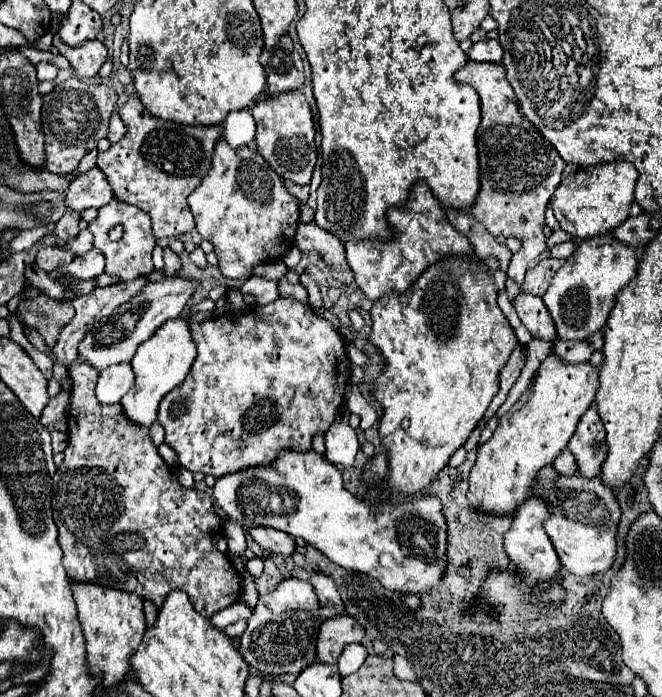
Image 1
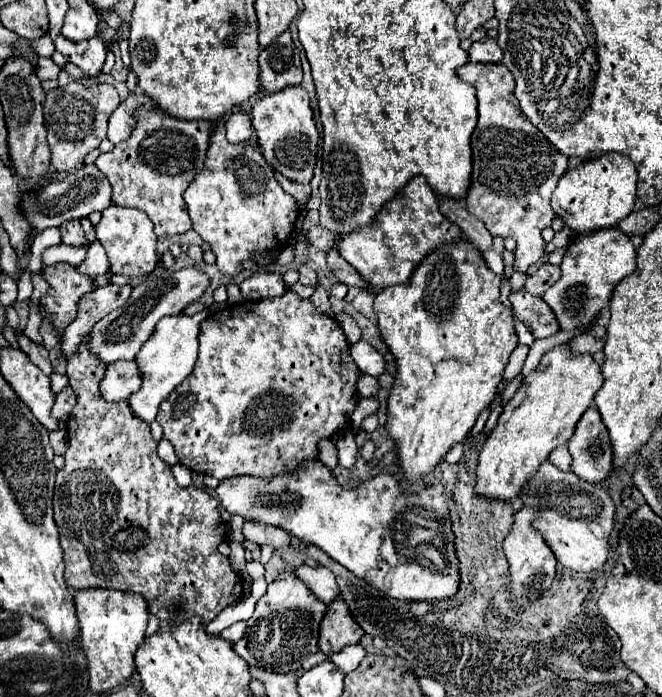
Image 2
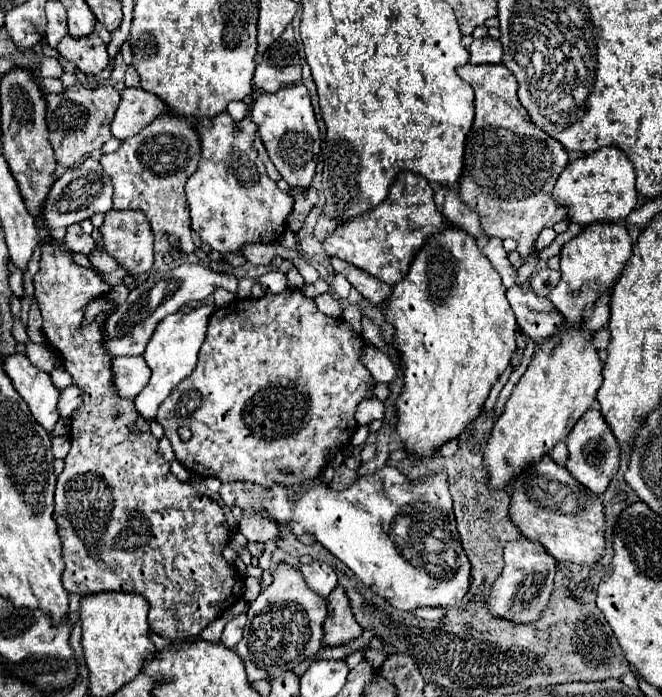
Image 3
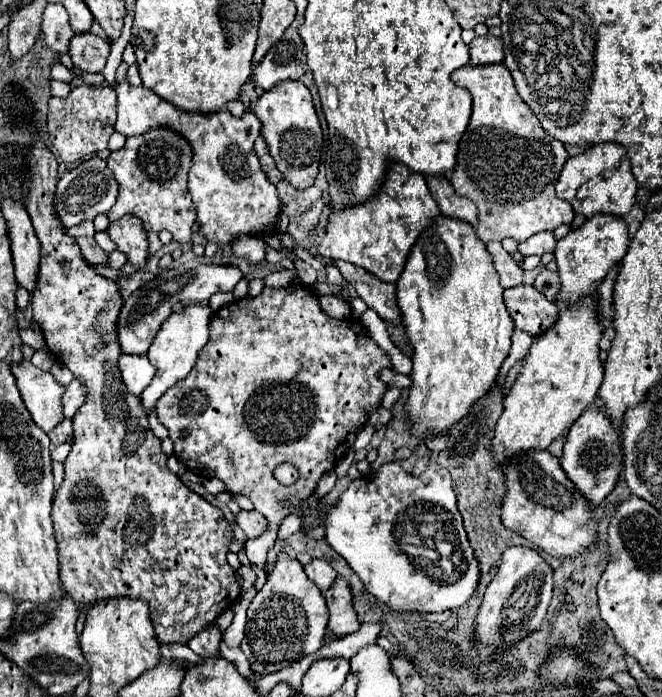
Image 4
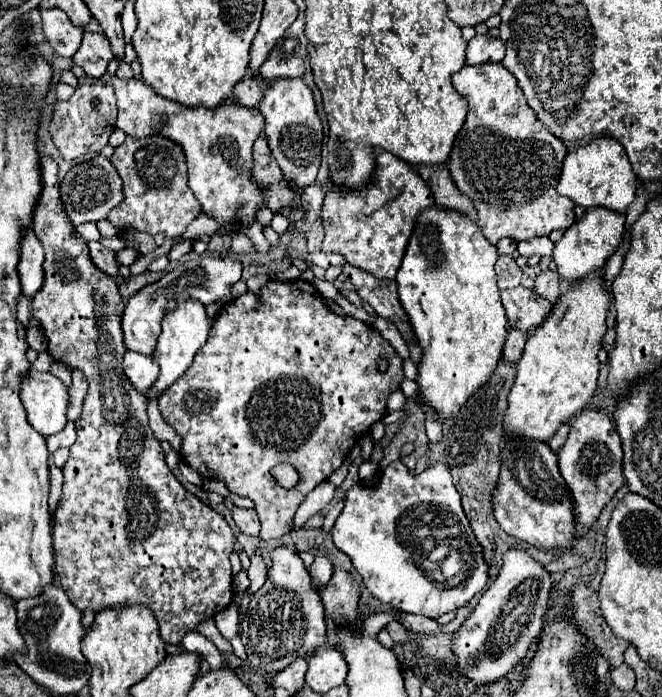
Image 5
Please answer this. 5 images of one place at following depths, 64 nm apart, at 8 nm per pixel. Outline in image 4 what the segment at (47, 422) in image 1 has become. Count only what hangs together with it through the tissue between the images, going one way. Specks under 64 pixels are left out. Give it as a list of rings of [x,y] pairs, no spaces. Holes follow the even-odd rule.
[[[72,380],[70,386],[66,386],[66,392],[62,396],[62,408],[64,408],[64,416],[72,418],[78,408],[84,404],[86,400],[86,386],[80,384],[78,380]]]

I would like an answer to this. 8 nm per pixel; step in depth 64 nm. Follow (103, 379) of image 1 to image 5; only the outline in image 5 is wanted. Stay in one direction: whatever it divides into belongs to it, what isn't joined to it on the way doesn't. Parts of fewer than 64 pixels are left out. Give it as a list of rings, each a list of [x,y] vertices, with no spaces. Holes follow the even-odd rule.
[[[126,352],[122,360],[122,368],[126,378],[138,392],[144,392],[146,388],[150,388],[158,378],[158,366],[152,362],[150,356],[144,356],[144,354]]]

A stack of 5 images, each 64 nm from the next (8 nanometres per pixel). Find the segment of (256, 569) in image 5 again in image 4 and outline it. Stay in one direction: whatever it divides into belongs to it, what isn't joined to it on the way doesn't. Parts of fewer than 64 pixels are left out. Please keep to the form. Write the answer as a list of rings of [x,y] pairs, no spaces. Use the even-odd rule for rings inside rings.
[[[290,284],[290,286],[278,288],[278,290],[274,290],[274,288],[264,288],[264,292],[262,292],[260,296],[256,296],[256,298],[246,296],[246,298],[234,300],[232,304],[226,304],[226,306],[222,306],[220,310],[216,310],[216,312],[212,314],[212,320],[210,320],[210,338],[208,338],[208,344],[200,350],[196,366],[192,368],[192,372],[190,372],[184,380],[180,380],[176,386],[172,386],[172,388],[160,398],[160,402],[158,402],[158,406],[156,406],[156,416],[158,416],[158,420],[168,428],[170,438],[172,438],[172,442],[174,442],[174,456],[176,456],[186,468],[190,468],[192,472],[196,472],[196,474],[202,476],[202,478],[208,478],[208,476],[220,478],[220,480],[226,484],[226,488],[228,488],[230,492],[248,496],[248,498],[252,500],[254,508],[256,508],[260,514],[264,514],[264,516],[268,518],[268,530],[262,534],[262,538],[256,538],[256,540],[244,544],[244,552],[248,554],[248,560],[252,562],[252,566],[264,568],[264,564],[266,564],[266,554],[268,554],[268,550],[272,548],[272,544],[274,544],[274,540],[276,540],[278,526],[280,526],[282,518],[286,518],[286,516],[290,514],[290,510],[288,510],[288,508],[282,508],[278,502],[284,500],[284,498],[288,498],[288,496],[294,498],[296,502],[308,498],[308,494],[314,492],[314,488],[316,488],[318,480],[322,478],[322,474],[326,474],[328,470],[332,470],[332,468],[336,466],[336,462],[344,456],[344,452],[348,450],[348,440],[350,440],[350,446],[352,446],[352,442],[356,440],[356,432],[358,432],[358,430],[364,426],[364,422],[366,422],[364,410],[368,412],[368,410],[372,410],[372,408],[376,408],[376,406],[380,404],[382,394],[384,394],[384,390],[388,388],[388,386],[378,378],[378,372],[380,372],[384,366],[392,366],[390,360],[388,360],[388,356],[376,346],[376,342],[368,336],[368,332],[360,326],[360,322],[356,322],[356,320],[352,320],[352,318],[334,320],[334,318],[326,316],[326,314],[320,310],[320,306],[318,306],[318,296],[314,294],[314,290],[312,290],[310,286],[294,286],[294,284]],[[284,462],[294,464],[294,466],[298,468],[298,472],[300,472],[300,478],[298,478],[292,486],[284,486],[282,482],[278,482],[278,480],[274,478],[274,468],[276,468],[278,464],[284,464]]]

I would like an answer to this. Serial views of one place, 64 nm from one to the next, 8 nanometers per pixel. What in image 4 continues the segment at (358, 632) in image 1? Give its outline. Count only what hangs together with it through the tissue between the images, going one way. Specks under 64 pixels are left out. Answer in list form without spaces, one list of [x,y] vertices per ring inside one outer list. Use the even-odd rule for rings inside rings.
[[[336,578],[336,582],[330,586],[328,592],[324,592],[328,610],[330,610],[330,622],[328,630],[334,638],[344,638],[360,628],[360,622],[356,618],[354,606],[352,606],[352,594],[350,586],[344,578]]]

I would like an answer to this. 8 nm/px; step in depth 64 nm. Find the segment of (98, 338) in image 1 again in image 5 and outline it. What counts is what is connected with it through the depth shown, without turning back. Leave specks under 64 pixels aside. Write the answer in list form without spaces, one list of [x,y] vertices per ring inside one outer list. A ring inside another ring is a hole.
[[[192,258],[182,264],[178,264],[174,270],[166,272],[158,282],[144,286],[140,292],[136,292],[122,316],[122,330],[124,330],[124,346],[126,350],[140,352],[140,354],[152,354],[154,344],[160,336],[160,322],[166,314],[168,302],[176,298],[192,298],[202,302],[204,306],[216,302],[216,300],[230,300],[230,288],[240,280],[242,276],[242,264],[232,258]]]

